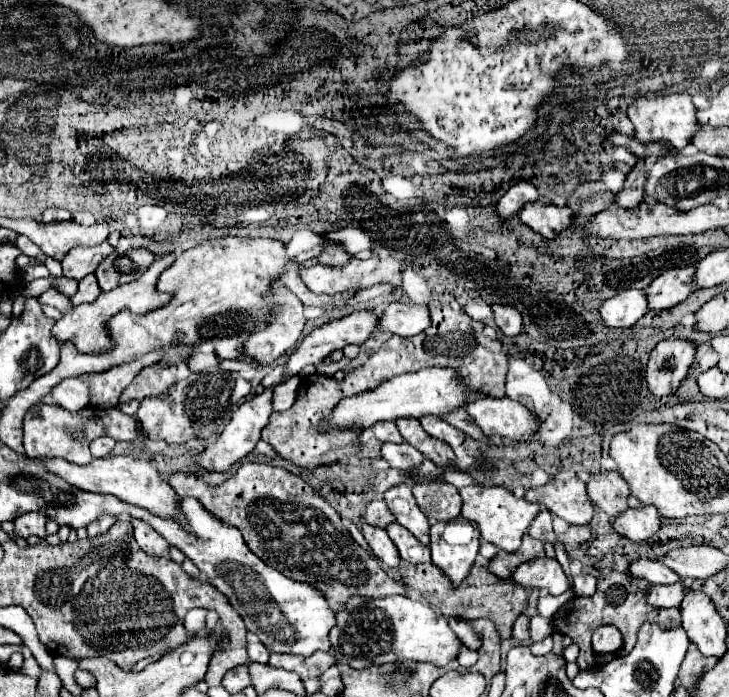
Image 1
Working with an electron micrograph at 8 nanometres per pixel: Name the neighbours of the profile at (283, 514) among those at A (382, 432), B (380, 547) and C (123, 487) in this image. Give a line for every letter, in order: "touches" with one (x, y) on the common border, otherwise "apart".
A: apart
B: touches (382, 567)
C: touches (173, 489)

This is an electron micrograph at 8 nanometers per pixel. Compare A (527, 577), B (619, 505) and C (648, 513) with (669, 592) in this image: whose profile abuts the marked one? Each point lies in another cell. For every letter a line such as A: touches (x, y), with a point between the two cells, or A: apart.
A: apart
B: apart
C: apart

